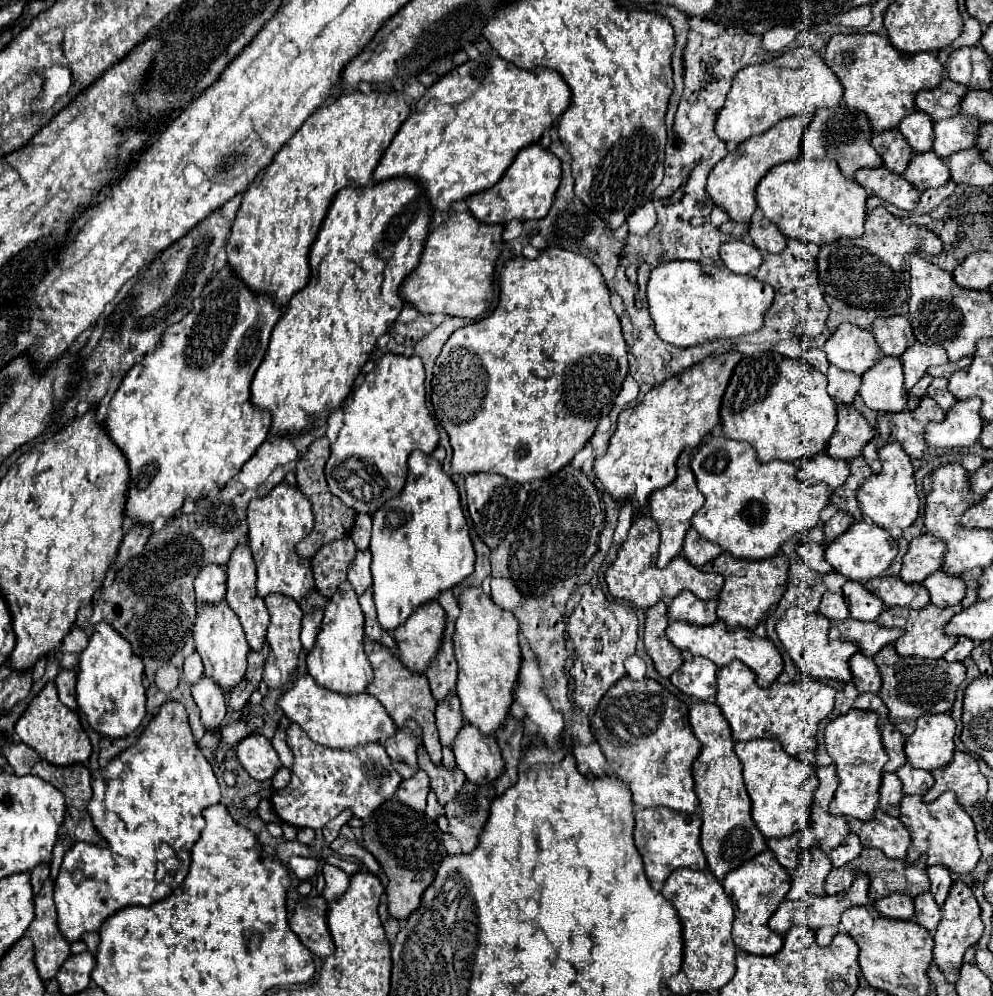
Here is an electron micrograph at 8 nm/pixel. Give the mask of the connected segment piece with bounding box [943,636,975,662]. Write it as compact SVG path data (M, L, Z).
M959 636L959 642L943 656L947 662L955 662L955 660L959 660L959 662L963 662L969 654L971 654L971 650L975 648L975 644L973 644L973 640L971 638L965 638L965 636Z

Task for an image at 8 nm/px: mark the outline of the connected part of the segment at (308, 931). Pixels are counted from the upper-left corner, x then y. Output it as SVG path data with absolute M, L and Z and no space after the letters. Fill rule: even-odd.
M323 896L319 898L303 898L289 920L291 930L299 936L301 944L309 948L311 954L319 958L327 958L333 954L335 944L329 934L327 924L327 902Z

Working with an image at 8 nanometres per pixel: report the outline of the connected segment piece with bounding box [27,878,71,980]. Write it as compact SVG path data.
M47 878L41 892L35 896L35 920L27 934L35 944L35 964L43 980L53 978L67 960L69 942L57 926L57 914L53 904L53 878Z

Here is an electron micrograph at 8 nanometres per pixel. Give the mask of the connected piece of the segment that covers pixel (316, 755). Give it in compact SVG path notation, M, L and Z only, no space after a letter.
M291 724L287 728L287 744L293 750L295 762L291 766L291 782L281 788L275 790L271 796L271 806L273 812L287 824L295 826L295 828L323 828L331 818L339 816L343 810L351 810L355 816L359 816L361 820L369 818L373 814L373 810L377 810L385 800L393 798L397 792L397 786L401 782L401 776L397 774L397 770L393 768L387 752L383 746L377 746L375 742L371 742L369 746L361 746L361 750L329 750L317 742L313 742L297 724Z

